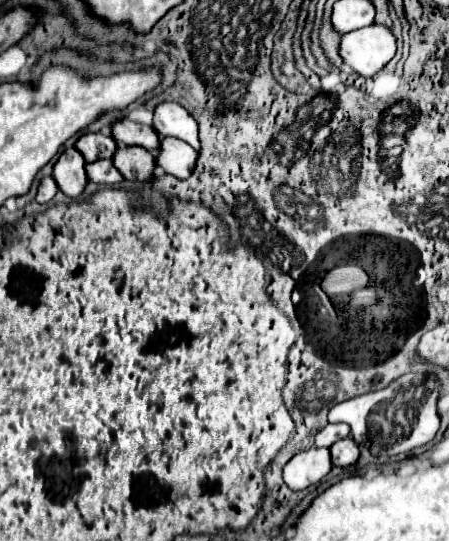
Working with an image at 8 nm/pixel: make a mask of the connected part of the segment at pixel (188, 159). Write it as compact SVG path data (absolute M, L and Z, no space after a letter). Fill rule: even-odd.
M163 138L159 146L159 154L155 164L161 166L167 174L175 178L189 178L197 162L197 152L187 146L187 142L179 142L177 138Z

